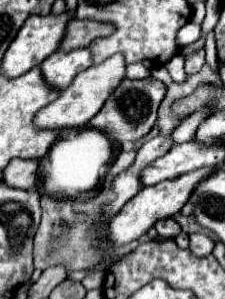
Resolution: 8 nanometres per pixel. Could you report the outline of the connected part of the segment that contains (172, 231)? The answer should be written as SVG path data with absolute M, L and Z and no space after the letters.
M172 218L158 220L154 228L158 230L158 234L160 234L162 238L176 238L176 236L180 234L180 226L178 226L178 222L174 222Z

